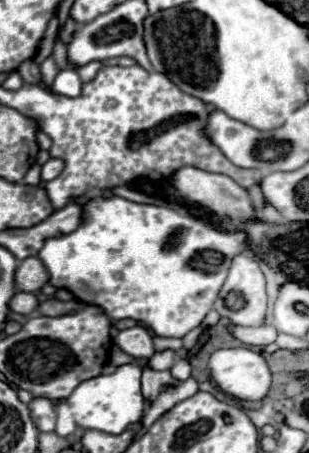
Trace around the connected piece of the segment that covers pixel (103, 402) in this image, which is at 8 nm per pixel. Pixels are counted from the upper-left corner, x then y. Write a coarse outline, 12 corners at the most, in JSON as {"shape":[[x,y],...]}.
{"shape":[[141,367],[81,381],[55,403],[55,433],[119,435],[147,411]]}

